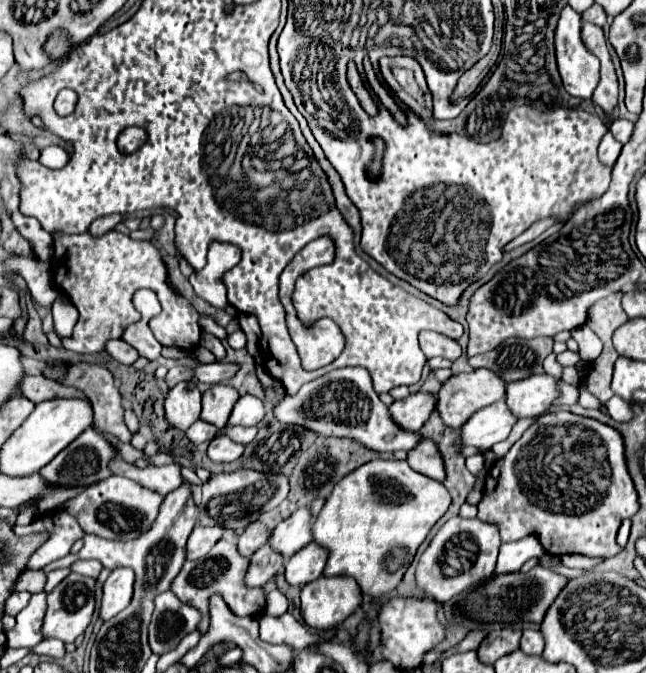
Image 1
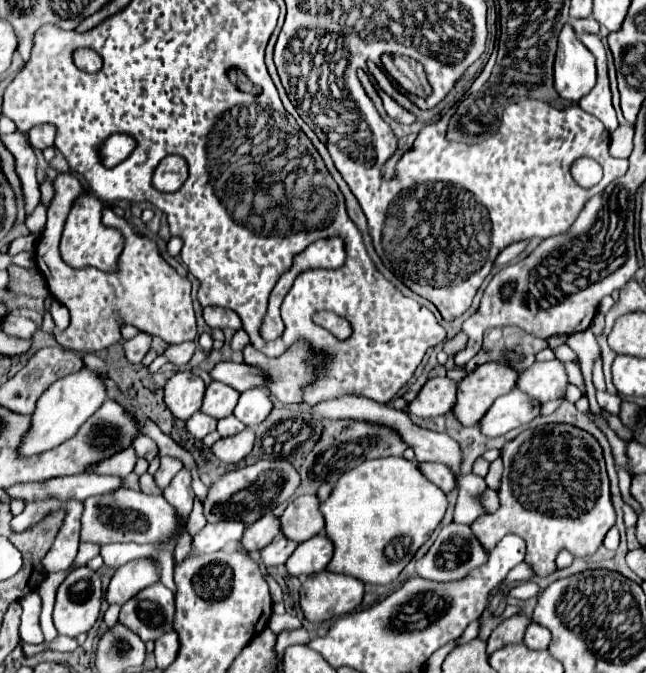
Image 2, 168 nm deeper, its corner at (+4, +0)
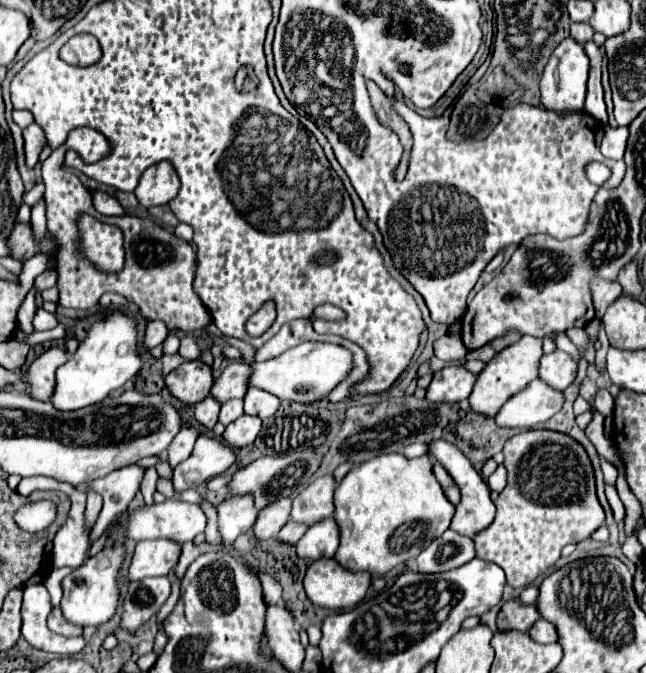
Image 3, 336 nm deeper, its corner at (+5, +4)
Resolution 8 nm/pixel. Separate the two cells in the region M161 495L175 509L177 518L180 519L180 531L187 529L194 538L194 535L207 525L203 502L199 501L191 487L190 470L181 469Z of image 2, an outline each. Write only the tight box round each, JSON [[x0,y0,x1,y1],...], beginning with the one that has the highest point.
[[162,469,195,531],[186,496,207,538]]

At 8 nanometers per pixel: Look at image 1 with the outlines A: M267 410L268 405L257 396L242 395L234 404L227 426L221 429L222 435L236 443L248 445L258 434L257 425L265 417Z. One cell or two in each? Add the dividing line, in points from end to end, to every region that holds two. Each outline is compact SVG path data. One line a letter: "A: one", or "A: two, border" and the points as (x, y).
A: two, border (227, 426), (234, 424), (256, 426)

